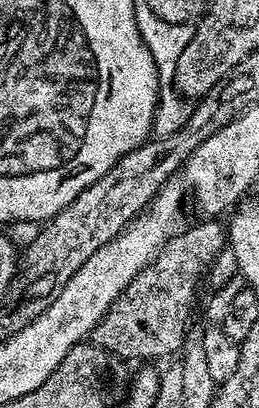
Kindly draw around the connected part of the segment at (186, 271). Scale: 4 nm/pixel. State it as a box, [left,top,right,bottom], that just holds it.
[92,218,227,362]

